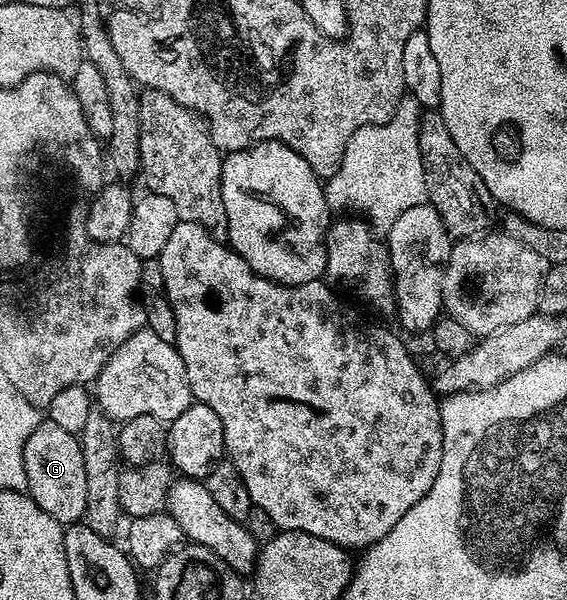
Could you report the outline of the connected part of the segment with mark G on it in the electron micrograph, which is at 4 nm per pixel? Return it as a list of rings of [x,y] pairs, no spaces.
[[[49,418],[28,434],[28,442],[24,442],[24,474],[26,475],[26,492],[52,518],[56,518],[63,526],[79,523],[85,514],[85,499],[87,497],[87,479],[85,477],[84,454],[81,452],[81,442],[75,433],[56,426]]]

